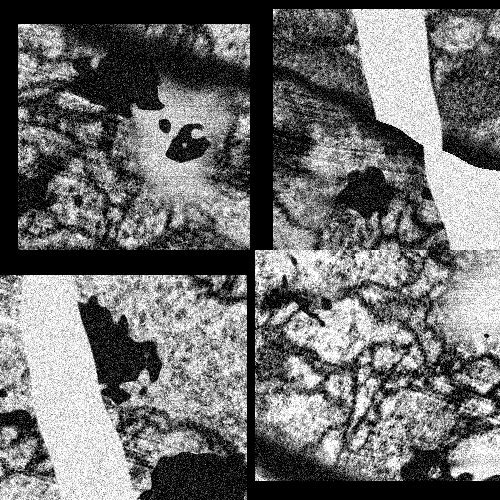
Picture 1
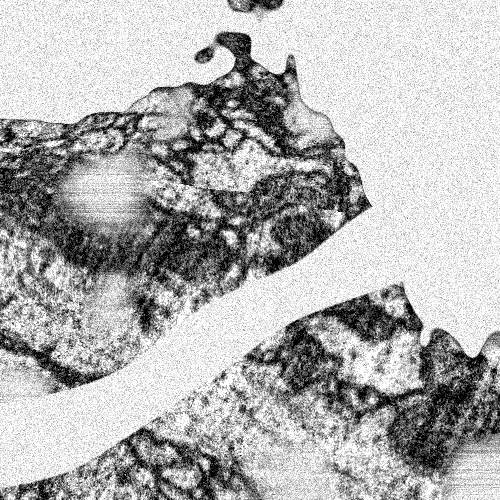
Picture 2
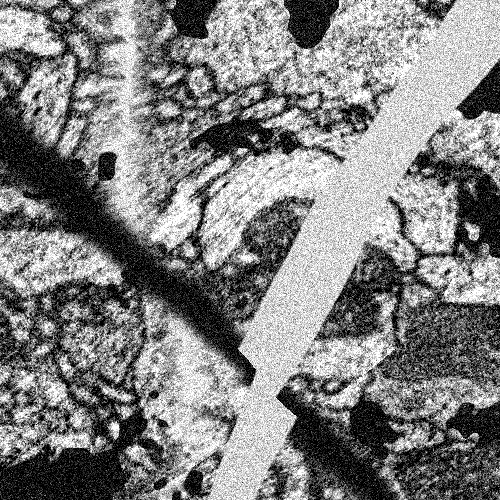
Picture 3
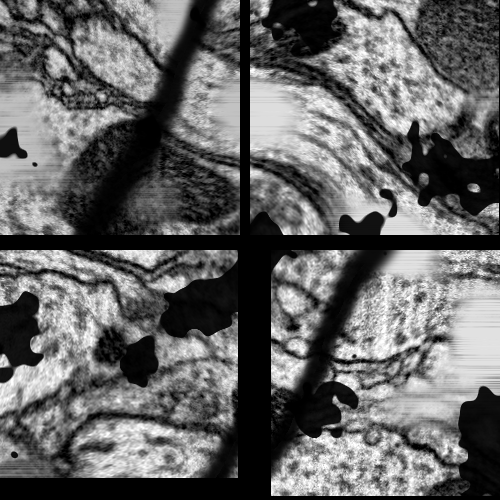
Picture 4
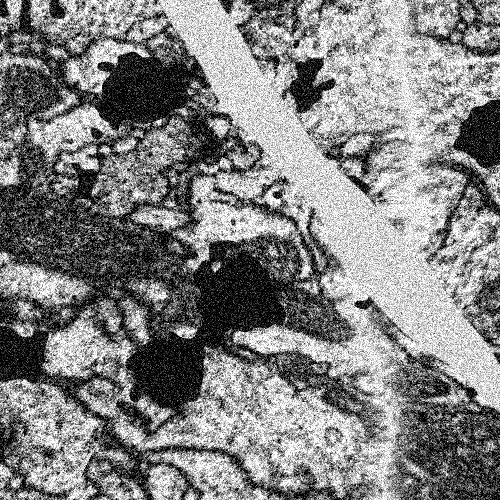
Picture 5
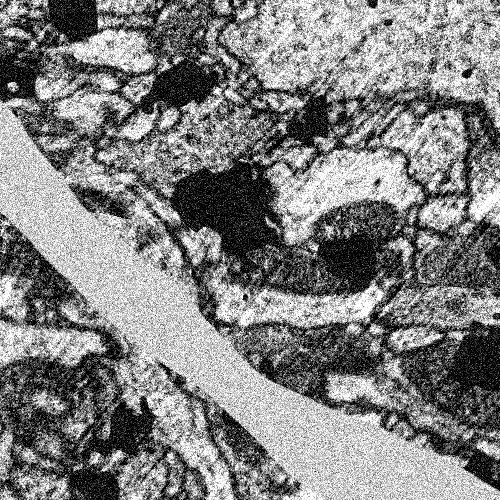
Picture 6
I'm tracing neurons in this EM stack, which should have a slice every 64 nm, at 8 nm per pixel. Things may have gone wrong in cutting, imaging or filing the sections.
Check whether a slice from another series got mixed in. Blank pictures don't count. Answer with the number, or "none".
4

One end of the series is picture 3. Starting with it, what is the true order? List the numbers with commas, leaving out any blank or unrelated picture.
3, 6, 1, 5, 2

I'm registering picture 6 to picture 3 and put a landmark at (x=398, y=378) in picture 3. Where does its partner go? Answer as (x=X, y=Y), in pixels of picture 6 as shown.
(x=405, y=292)

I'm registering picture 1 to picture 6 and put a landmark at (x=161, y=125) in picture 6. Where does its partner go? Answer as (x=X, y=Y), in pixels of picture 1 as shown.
(x=351, y=441)

